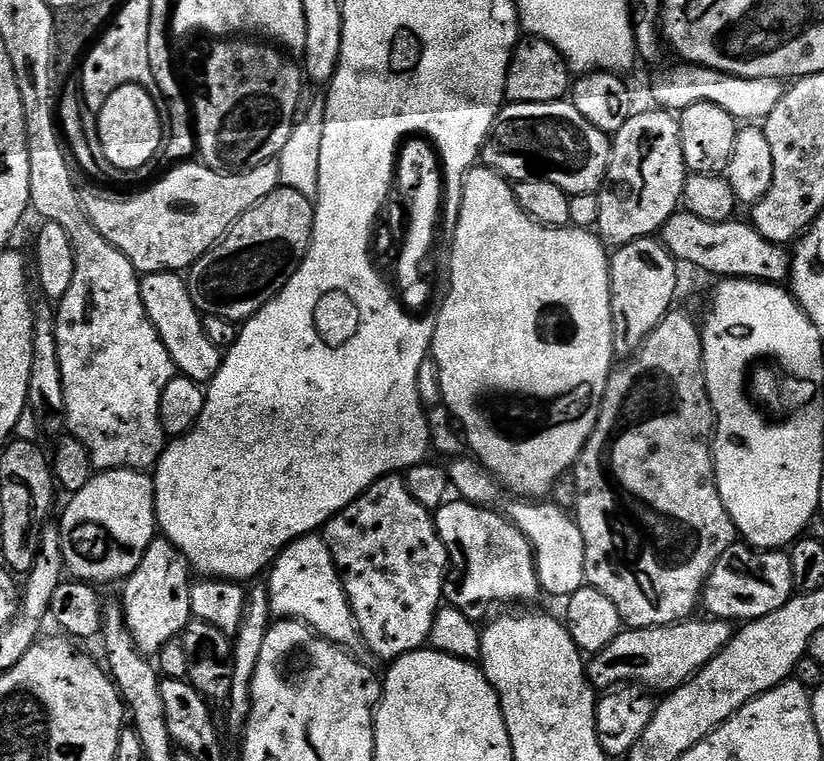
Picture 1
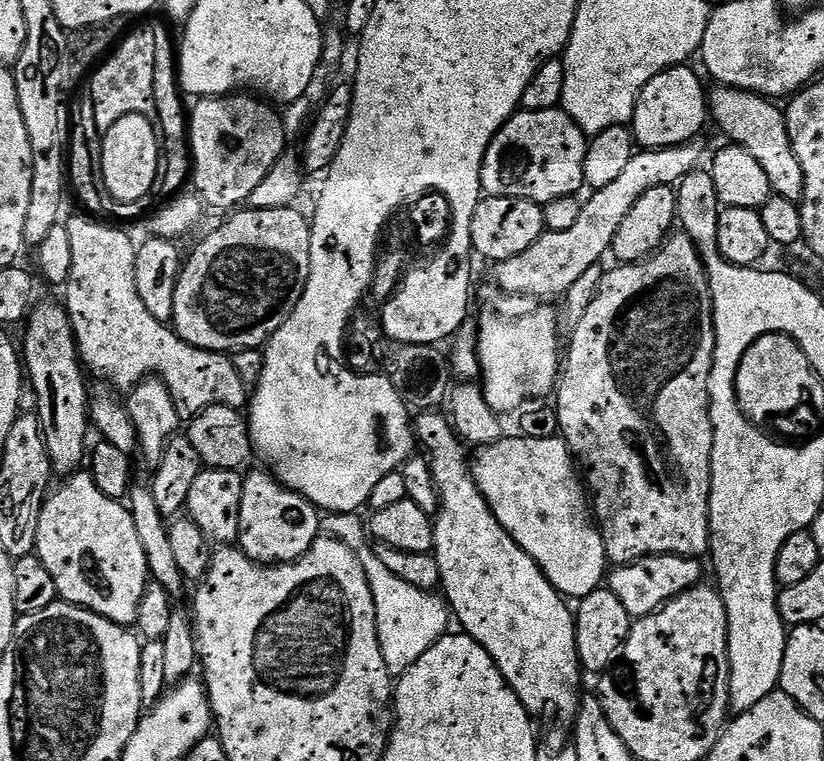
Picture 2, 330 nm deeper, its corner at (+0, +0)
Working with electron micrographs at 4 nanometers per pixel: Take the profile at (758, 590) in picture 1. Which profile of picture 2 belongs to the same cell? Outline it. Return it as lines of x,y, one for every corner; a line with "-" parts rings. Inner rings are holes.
646,556
633,564
622,564
611,569
606,580
608,591
626,606
629,616
639,618
659,612
678,594
682,594
701,583
699,559
691,556

